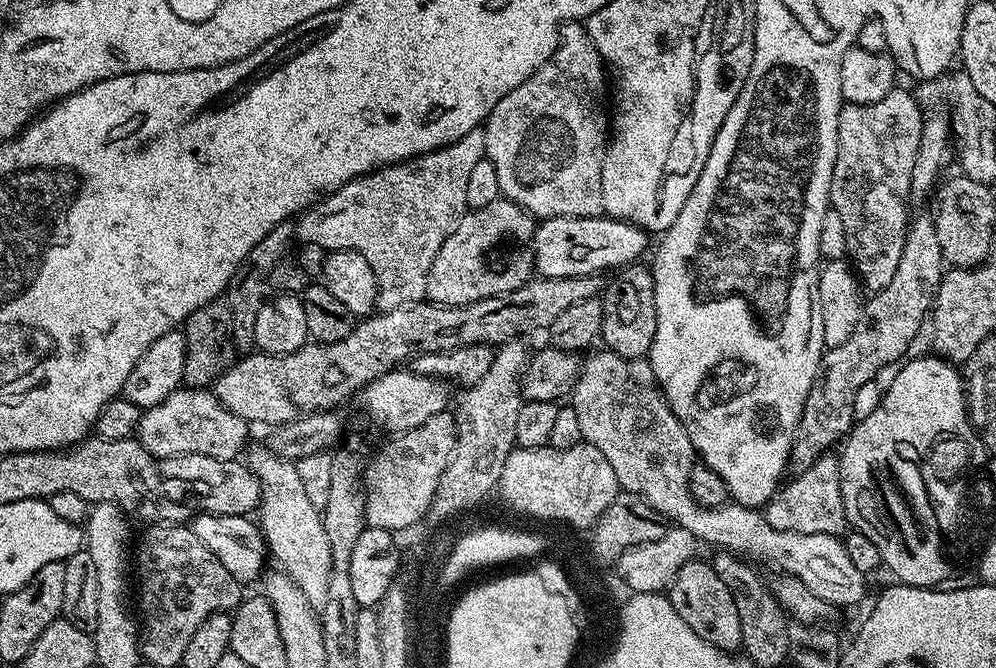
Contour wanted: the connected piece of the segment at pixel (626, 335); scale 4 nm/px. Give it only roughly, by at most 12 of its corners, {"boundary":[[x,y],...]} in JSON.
{"boundary":[[627,265],[602,292],[600,340],[627,360],[654,342],[651,267]]}

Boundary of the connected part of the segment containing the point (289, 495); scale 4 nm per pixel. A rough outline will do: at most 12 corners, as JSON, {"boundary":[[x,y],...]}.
{"boundary":[[253,443],[267,551],[319,610],[330,538],[295,463]]}

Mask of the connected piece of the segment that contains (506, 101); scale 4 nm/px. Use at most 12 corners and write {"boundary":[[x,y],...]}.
{"boundary":[[587,27],[482,125],[503,199],[604,215],[606,65]]}

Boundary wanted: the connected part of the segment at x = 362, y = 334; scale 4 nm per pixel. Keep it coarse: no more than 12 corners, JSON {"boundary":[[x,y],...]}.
{"boundary":[[601,277],[533,278],[469,304],[421,302],[342,342],[244,354],[216,380],[279,426],[339,409],[403,360],[547,330]]}

